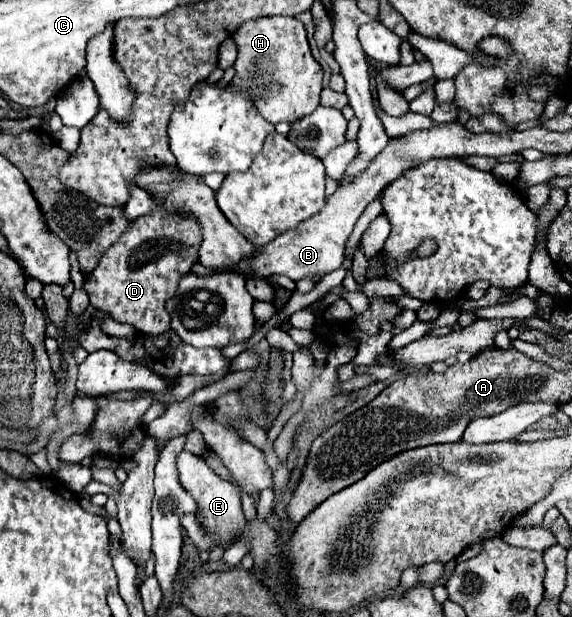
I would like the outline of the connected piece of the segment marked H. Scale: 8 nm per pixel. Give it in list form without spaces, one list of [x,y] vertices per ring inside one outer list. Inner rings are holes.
[[[261,17],[243,23],[235,33],[233,41],[237,45],[237,61],[235,61],[235,89],[243,91],[243,87],[251,93],[257,111],[269,123],[295,123],[315,107],[319,107],[319,93],[323,81],[323,69],[313,59],[305,27],[295,17]]]

